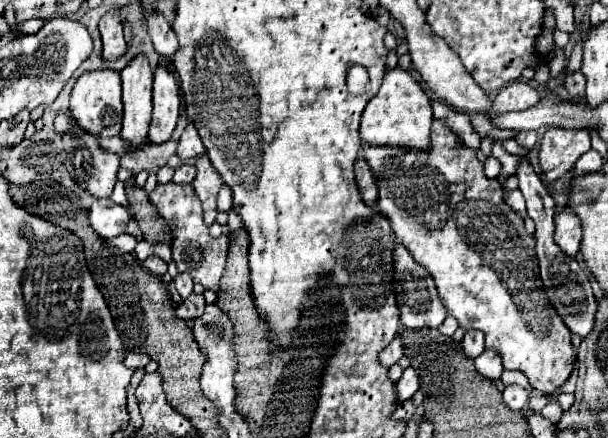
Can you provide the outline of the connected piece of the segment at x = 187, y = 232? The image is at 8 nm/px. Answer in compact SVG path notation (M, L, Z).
M178 183L156 185L156 189L148 193L148 197L150 203L158 209L158 215L168 223L172 231L172 261L176 263L178 271L190 273L196 283L202 283L206 289L218 291L228 255L228 237L218 237L218 239L210 237L208 227L202 221L202 205L192 185L178 185Z

